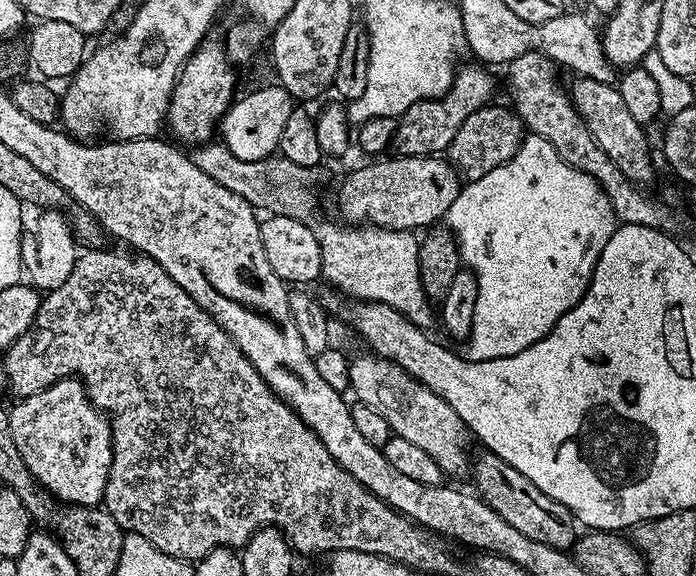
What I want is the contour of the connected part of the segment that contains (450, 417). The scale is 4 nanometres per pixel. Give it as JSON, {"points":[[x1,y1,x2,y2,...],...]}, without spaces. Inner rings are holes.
{"points":[[375,354,368,356,353,355,350,360,350,388,359,403,370,406,386,418,392,427,392,435,406,438,406,442,426,450,434,462,444,471,445,477,460,476,469,471,468,440,470,433,465,428,462,418,438,394,434,394,428,387,413,376,401,370,392,360,383,360]]}

